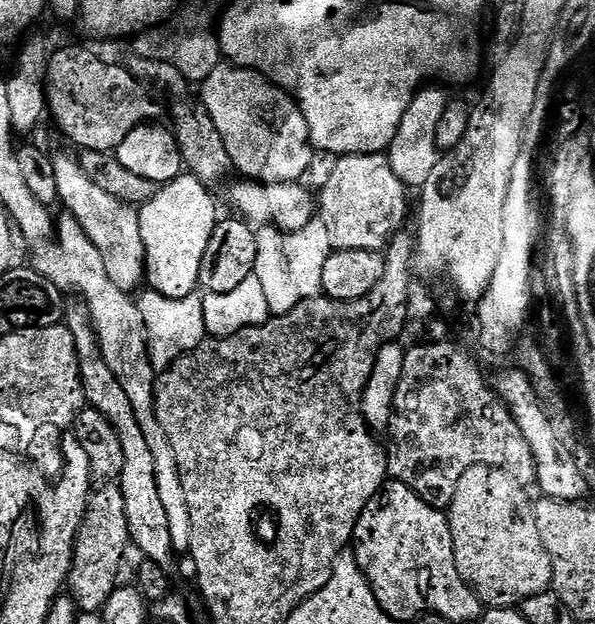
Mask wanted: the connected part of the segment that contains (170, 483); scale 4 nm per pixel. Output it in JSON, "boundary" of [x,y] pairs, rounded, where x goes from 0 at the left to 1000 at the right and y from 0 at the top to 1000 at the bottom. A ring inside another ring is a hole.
{"boundary":[[[114,338],[104,343],[92,354],[92,380],[94,385],[103,385],[103,431],[77,429],[76,444],[92,452],[97,465],[124,463],[129,468],[124,471],[134,473],[148,490],[180,585],[187,588],[187,595],[193,595],[200,614],[207,614],[213,639],[220,639],[220,652],[227,652],[227,671],[234,671],[234,684],[240,684],[240,697],[247,697],[247,716],[254,716],[254,729],[261,729],[267,795],[274,798],[274,814],[281,817],[281,832],[287,838],[291,878],[297,883],[316,881],[324,849],[321,819],[314,813],[314,793],[308,787],[308,768],[294,723],[264,670],[266,599],[255,588],[249,563],[249,527],[242,521],[240,503],[232,484],[212,465],[193,460],[193,452],[180,434],[180,421],[173,421],[173,409],[166,409],[166,396],[156,393],[134,356]]]}

